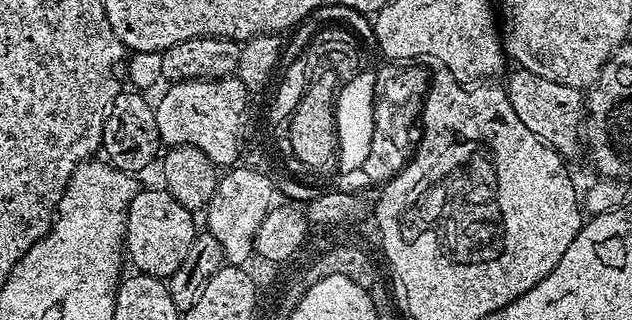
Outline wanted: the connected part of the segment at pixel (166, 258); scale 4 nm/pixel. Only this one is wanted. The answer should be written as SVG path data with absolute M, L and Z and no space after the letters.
M140 189L133 197L127 210L127 230L125 232L125 255L136 272L152 275L164 281L177 273L181 261L189 253L197 234L196 216L181 201L177 201L165 189L147 191Z

